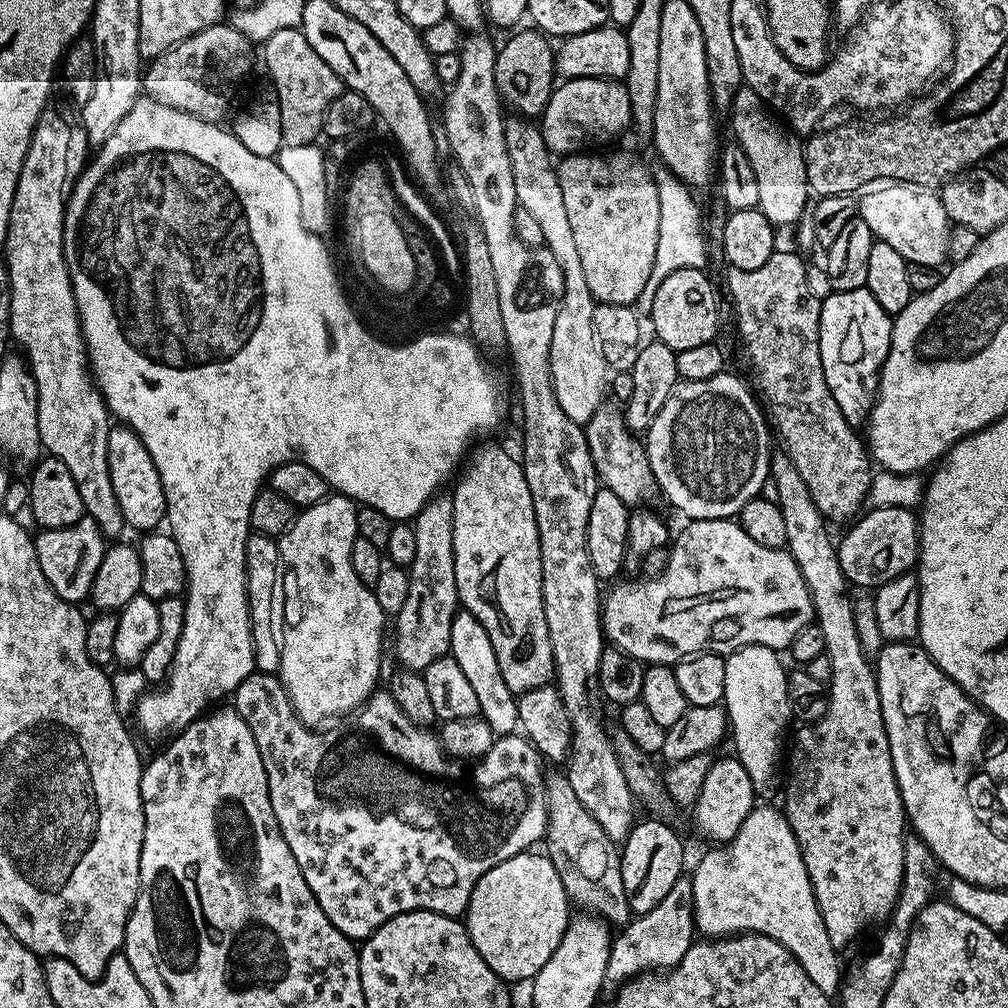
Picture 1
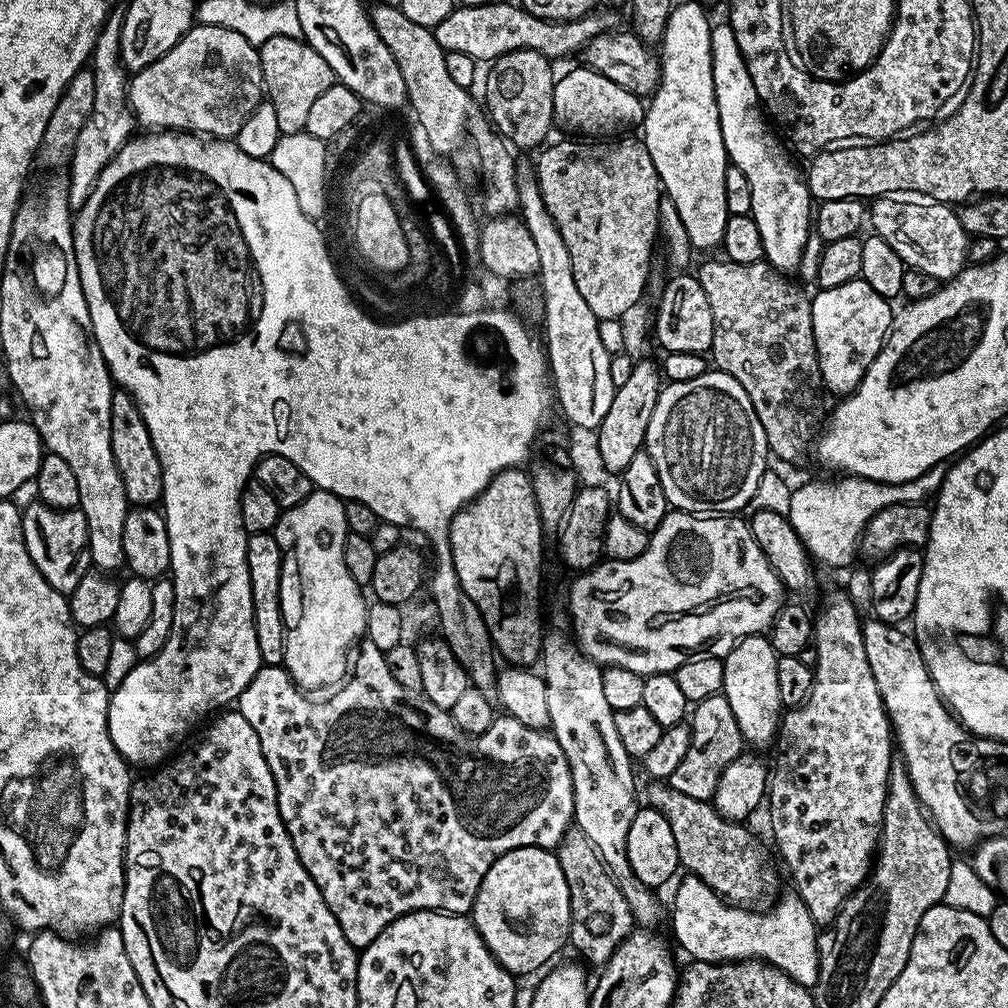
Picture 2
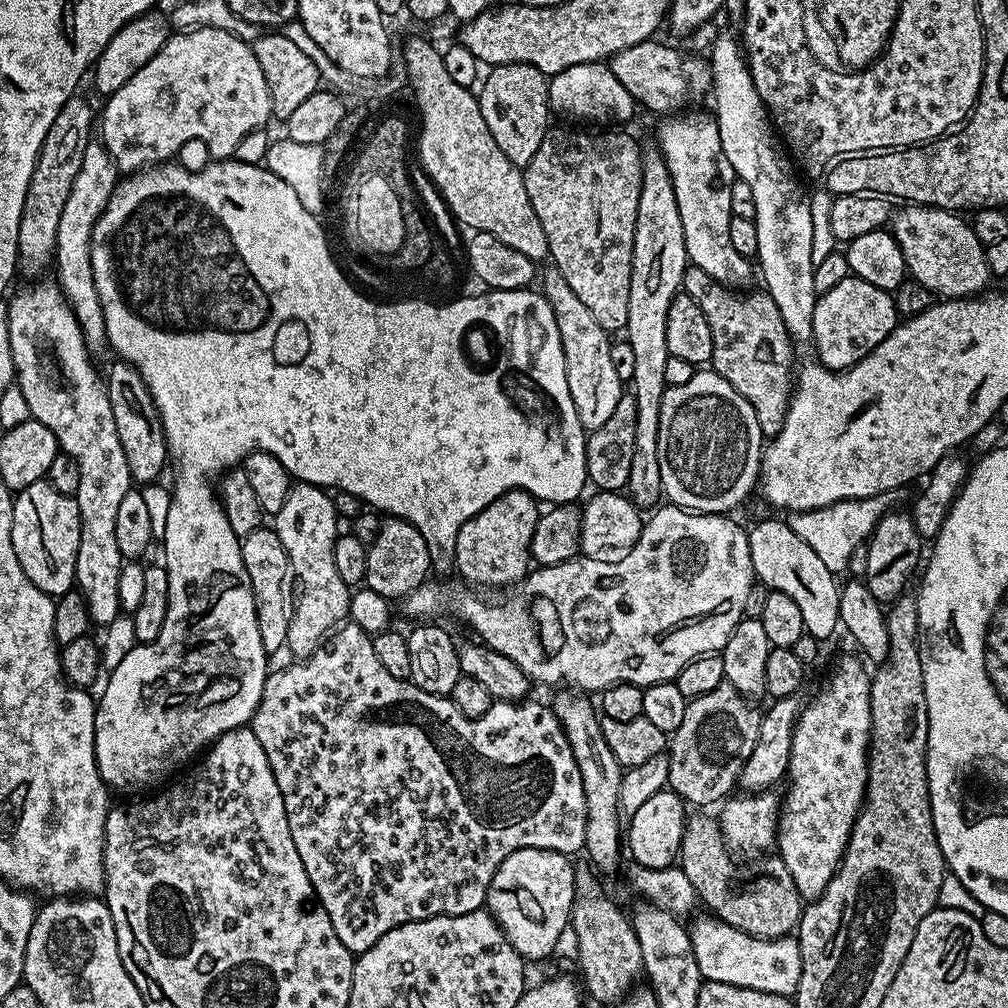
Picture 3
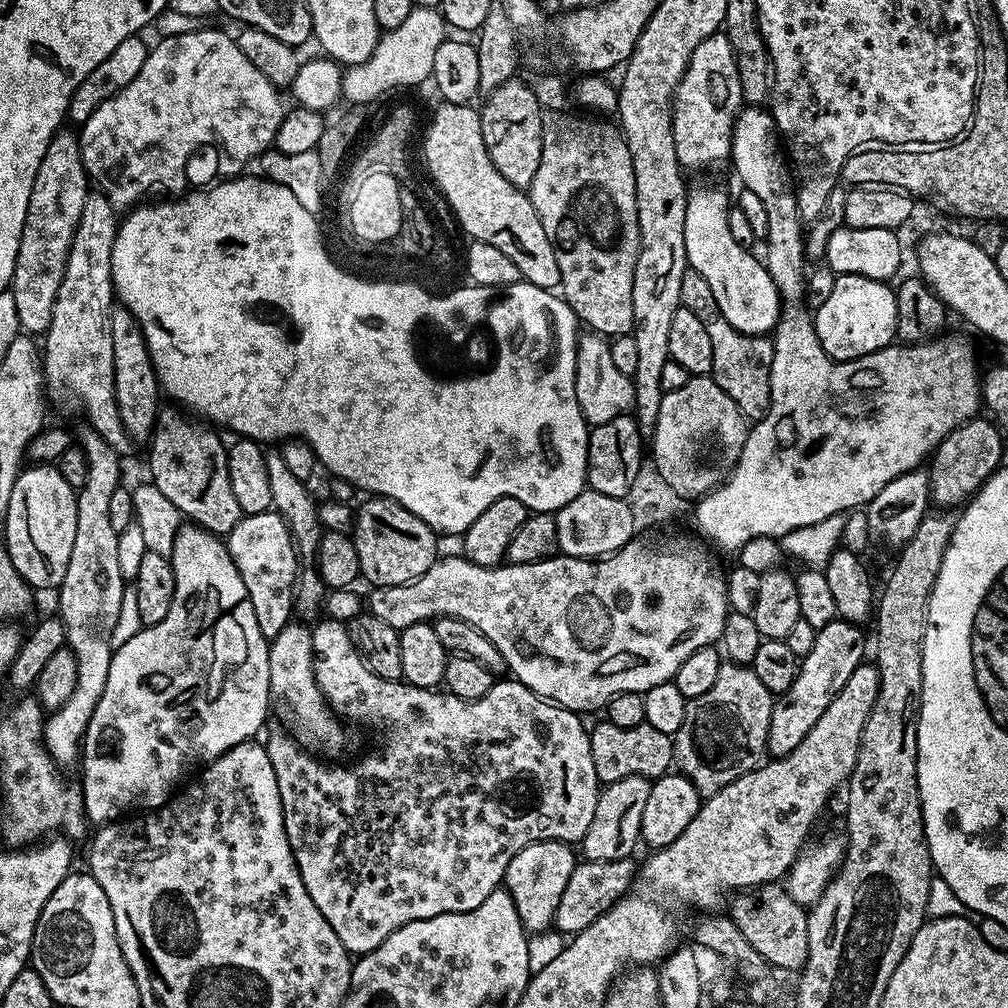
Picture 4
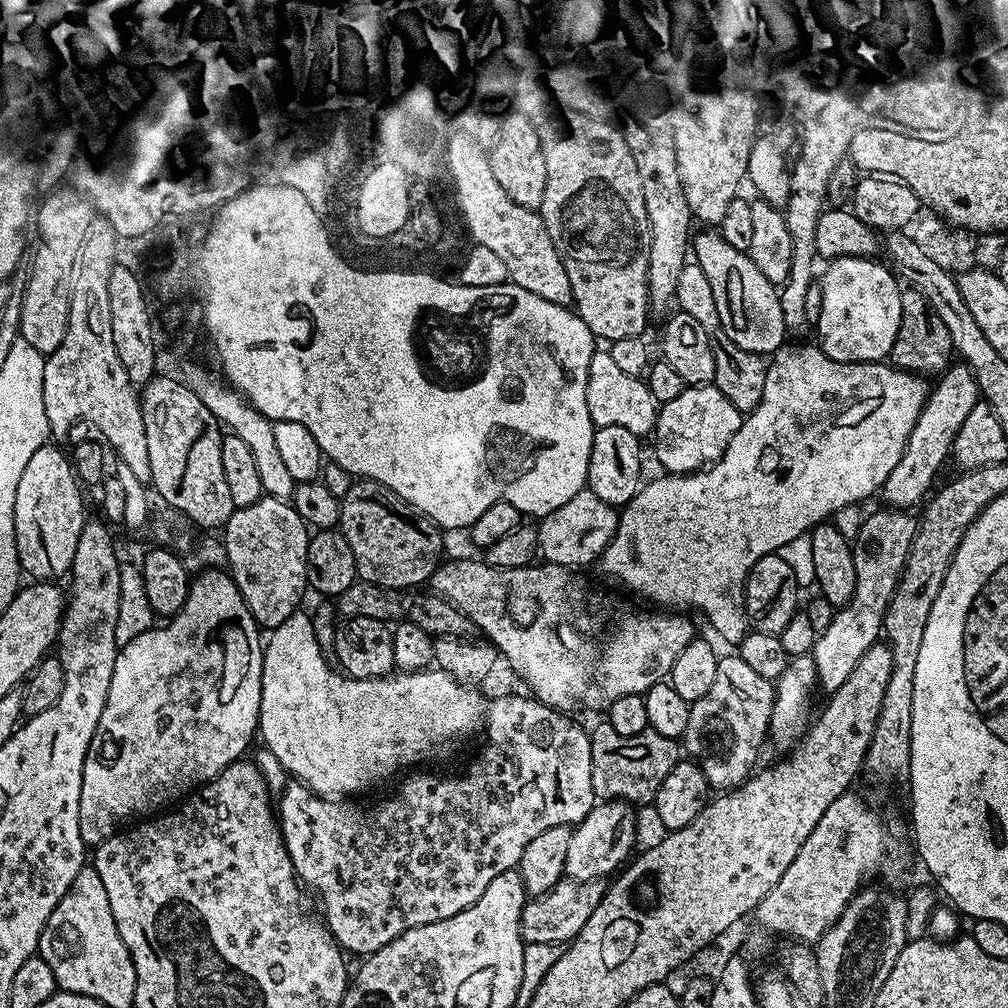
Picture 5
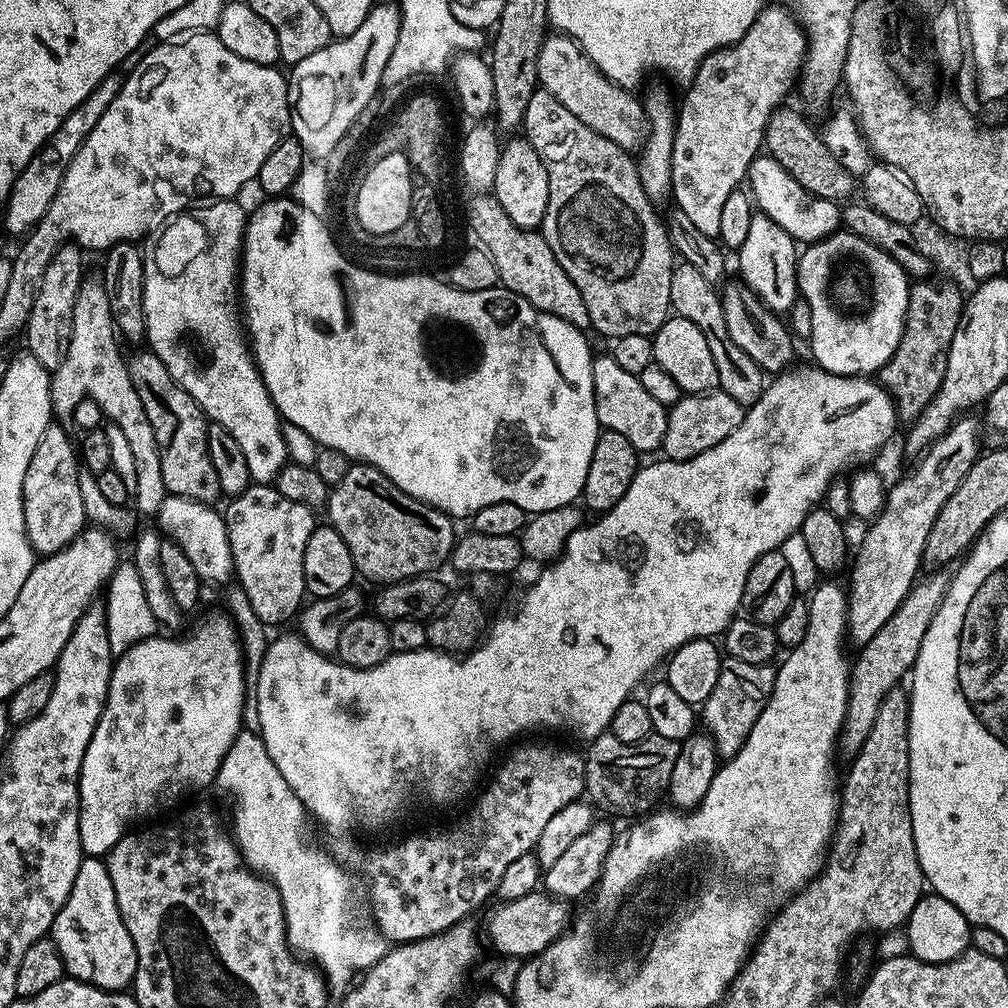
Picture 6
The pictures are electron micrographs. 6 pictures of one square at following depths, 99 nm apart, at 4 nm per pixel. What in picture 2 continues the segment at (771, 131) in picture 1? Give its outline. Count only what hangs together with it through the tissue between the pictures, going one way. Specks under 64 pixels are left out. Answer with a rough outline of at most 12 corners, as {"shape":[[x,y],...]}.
{"shape":[[712,26],[714,98],[750,182],[764,260],[795,273],[814,230],[805,173],[750,82],[734,30]]}

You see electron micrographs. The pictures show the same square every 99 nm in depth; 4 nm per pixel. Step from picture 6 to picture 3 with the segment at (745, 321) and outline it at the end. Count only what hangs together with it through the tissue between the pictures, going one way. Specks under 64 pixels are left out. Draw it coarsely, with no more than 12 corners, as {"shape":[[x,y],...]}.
{"shape":[[704,112],[672,114],[658,147],[688,259],[720,284],[754,276],[730,242],[738,179]]}

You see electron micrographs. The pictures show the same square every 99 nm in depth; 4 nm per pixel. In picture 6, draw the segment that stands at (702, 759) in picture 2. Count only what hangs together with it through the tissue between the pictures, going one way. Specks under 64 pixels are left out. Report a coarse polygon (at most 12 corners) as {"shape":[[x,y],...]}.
{"shape":[[721,659],[702,705],[717,757],[742,750],[775,667]]}

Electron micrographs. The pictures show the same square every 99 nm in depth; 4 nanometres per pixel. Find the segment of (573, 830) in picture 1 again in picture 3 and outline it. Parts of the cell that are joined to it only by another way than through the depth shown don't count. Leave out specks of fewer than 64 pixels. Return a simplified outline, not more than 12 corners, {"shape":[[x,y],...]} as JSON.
{"shape":[[575,869],[576,935],[583,987],[615,1005],[641,979],[632,921]]}

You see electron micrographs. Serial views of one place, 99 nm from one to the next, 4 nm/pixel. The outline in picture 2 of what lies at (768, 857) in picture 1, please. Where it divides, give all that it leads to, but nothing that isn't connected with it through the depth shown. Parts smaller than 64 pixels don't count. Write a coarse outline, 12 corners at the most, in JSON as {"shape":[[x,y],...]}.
{"shape":[[685,875],[672,930],[692,960],[763,960],[803,988],[818,925],[795,894],[769,912]]}

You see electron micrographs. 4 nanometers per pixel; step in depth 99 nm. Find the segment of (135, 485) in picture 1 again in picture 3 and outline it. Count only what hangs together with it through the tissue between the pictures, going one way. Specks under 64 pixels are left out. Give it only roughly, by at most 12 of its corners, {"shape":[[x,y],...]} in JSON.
{"shape":[[133,364],[106,372],[110,410],[137,485],[163,474],[168,443]]}

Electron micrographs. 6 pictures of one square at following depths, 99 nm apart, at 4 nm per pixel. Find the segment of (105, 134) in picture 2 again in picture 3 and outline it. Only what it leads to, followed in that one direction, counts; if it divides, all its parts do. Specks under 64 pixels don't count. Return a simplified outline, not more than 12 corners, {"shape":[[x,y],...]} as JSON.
{"shape":[[90,142],[70,186],[54,264],[89,349],[108,344],[91,262],[94,226],[118,183]]}

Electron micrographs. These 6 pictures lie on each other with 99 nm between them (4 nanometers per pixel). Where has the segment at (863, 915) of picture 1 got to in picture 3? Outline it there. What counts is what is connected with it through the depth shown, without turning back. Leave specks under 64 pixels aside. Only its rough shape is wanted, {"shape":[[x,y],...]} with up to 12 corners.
{"shape":[[844,656],[792,729],[775,847],[801,901],[868,790],[869,673]]}

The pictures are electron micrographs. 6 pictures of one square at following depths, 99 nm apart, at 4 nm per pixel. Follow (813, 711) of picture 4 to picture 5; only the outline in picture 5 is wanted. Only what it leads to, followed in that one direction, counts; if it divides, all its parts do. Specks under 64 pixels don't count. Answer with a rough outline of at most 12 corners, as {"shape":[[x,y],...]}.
{"shape":[[869,511],[858,582],[810,653],[833,694],[882,636],[918,523]]}

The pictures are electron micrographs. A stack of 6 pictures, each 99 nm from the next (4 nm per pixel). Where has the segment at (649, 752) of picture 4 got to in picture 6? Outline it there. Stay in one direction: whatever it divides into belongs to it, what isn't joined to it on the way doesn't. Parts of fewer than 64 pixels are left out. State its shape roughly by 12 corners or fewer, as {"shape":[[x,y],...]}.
{"shape":[[597,736],[584,787],[597,809],[640,818],[668,790],[681,741]]}

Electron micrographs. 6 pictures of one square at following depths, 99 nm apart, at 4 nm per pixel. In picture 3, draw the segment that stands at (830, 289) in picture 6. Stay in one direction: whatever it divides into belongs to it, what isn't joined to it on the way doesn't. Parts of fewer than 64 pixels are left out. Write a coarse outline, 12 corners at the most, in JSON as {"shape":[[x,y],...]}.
{"shape":[[849,274],[816,302],[819,363],[853,368],[898,323],[887,291]]}

